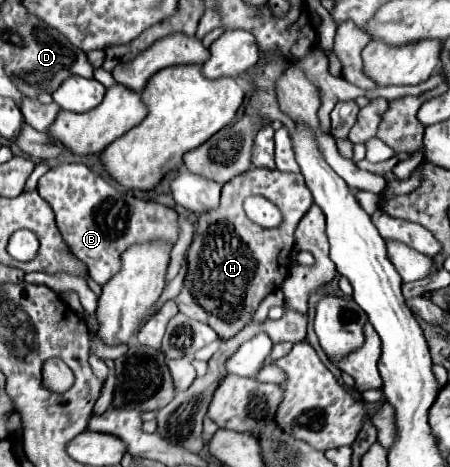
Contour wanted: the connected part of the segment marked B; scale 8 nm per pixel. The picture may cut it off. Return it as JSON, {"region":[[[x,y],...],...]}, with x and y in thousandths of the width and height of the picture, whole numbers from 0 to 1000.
{"region":[[[131,351],[87,381],[87,415],[122,454],[131,497],[153,535],[198,574],[216,608],[233,608],[264,582],[264,548],[291,522],[331,514],[393,514],[393,454],[344,433],[322,433],[247,398],[189,351]]]}

